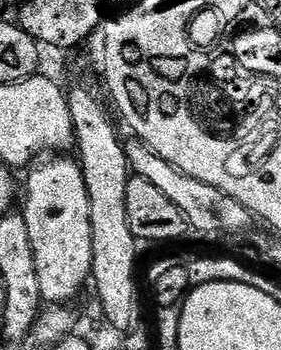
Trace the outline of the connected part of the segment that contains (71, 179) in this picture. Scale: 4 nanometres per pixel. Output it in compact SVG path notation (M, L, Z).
M69 157L46 158L29 173L29 184L23 187L23 214L27 233L31 233L31 249L35 249L39 293L46 304L69 305L85 283L87 287L93 274L91 213L85 178L80 162L73 160L72 163Z

